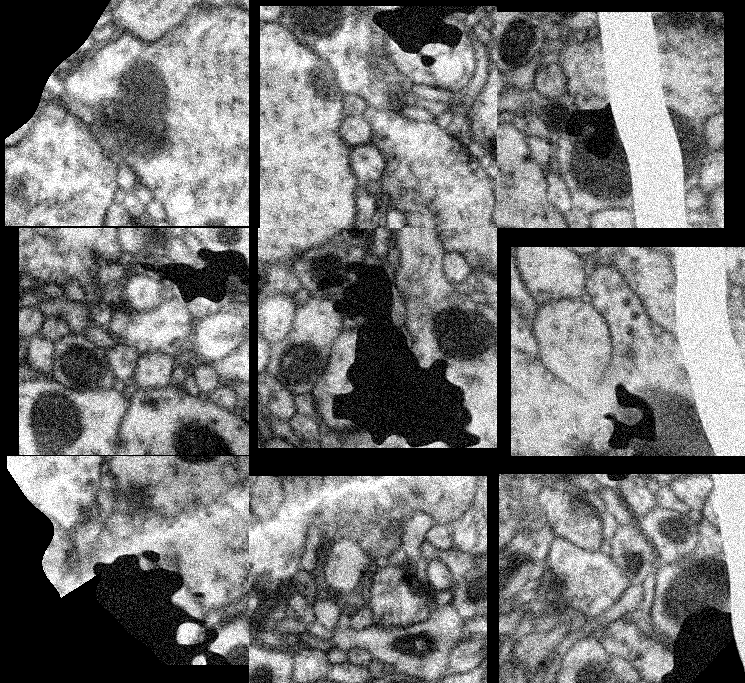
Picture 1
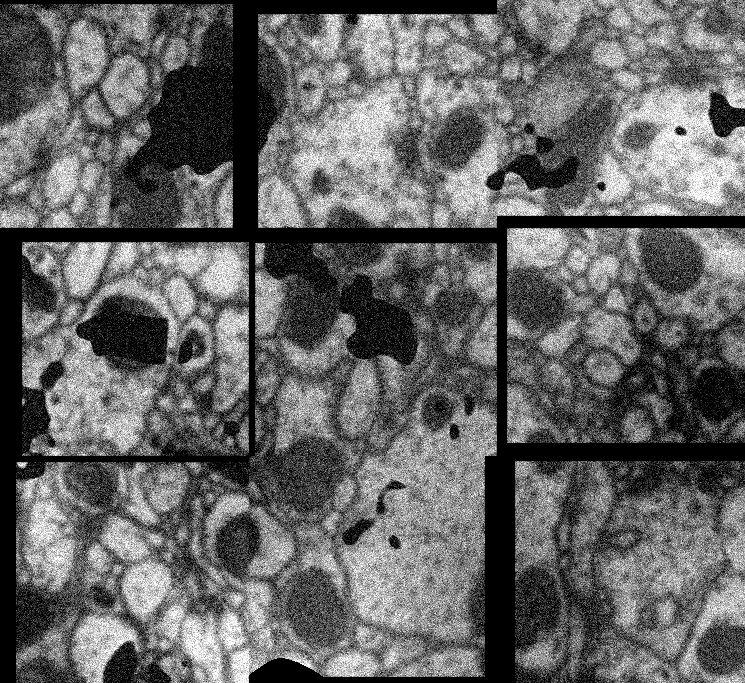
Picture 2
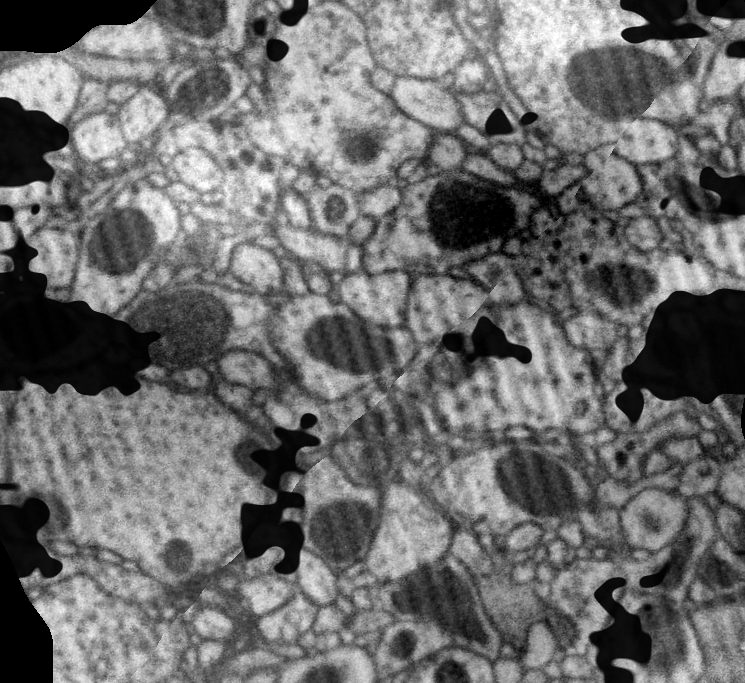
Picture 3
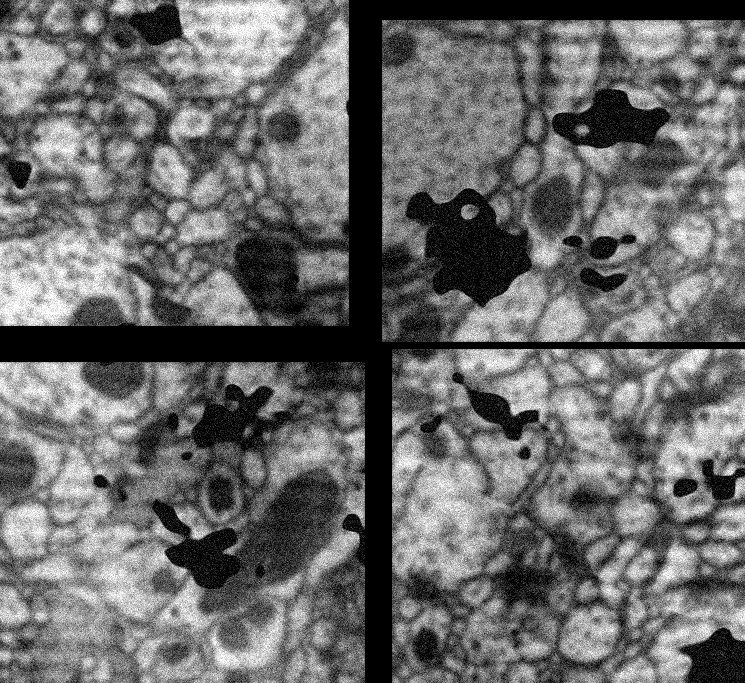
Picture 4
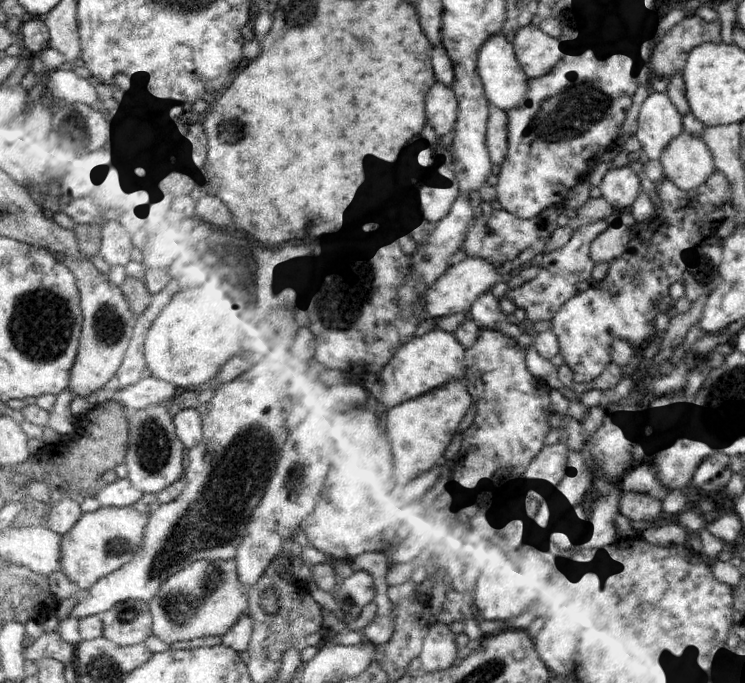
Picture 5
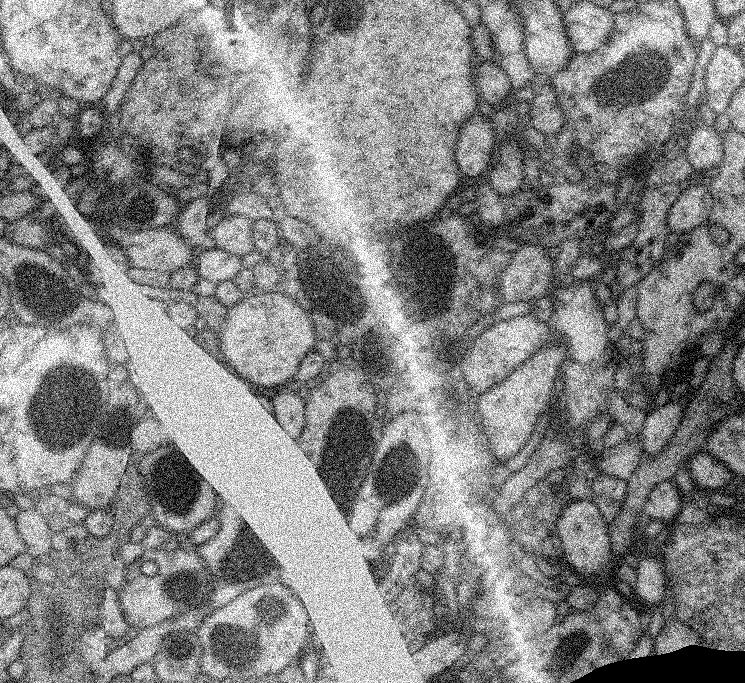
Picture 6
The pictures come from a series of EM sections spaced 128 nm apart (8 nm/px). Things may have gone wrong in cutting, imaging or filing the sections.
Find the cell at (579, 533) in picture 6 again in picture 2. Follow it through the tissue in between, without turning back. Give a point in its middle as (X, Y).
(124, 87)

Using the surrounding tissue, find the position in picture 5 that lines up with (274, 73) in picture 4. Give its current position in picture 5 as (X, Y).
(218, 70)

